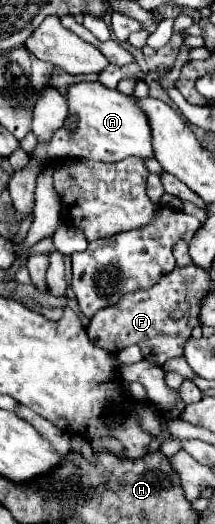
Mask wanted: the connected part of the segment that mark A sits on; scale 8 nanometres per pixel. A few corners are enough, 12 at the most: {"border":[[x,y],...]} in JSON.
{"border":[[101,83],[65,89],[67,119],[35,157],[153,157],[133,97]]}

